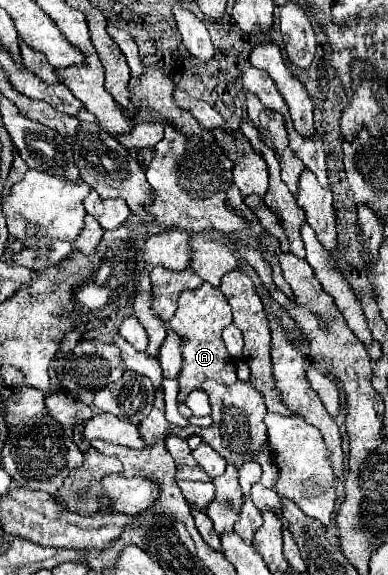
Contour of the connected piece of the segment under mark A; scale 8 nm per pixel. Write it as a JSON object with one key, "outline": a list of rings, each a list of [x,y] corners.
{"outline":[[[203,283],[195,291],[183,291],[179,295],[179,307],[175,311],[175,317],[169,321],[169,327],[181,337],[181,375],[177,377],[181,385],[181,397],[185,397],[189,391],[197,389],[205,379],[215,379],[217,383],[235,383],[235,363],[231,355],[225,349],[225,343],[221,339],[223,327],[231,325],[231,307],[223,293],[209,283]]]}

